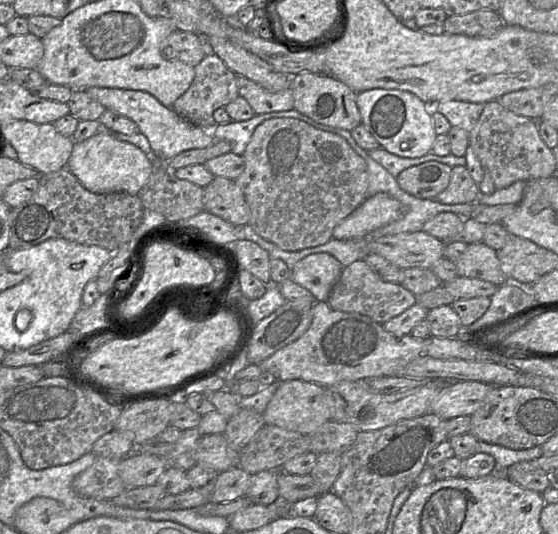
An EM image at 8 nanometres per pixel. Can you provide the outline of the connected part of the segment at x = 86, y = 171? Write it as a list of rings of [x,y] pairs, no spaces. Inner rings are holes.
[[[100,128],[88,139],[74,142],[67,168],[92,193],[138,195],[153,173],[153,158],[133,144],[116,139],[112,131]]]

